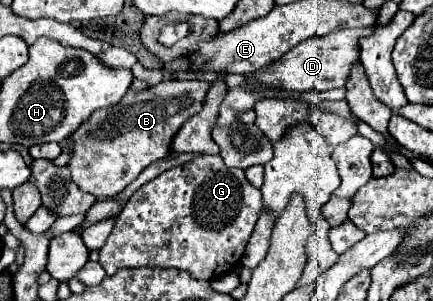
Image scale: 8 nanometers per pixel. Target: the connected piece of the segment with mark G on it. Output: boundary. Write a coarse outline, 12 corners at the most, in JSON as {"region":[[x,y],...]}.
{"region":[[220,155],[142,185],[100,249],[106,275],[240,263],[260,189]]}

